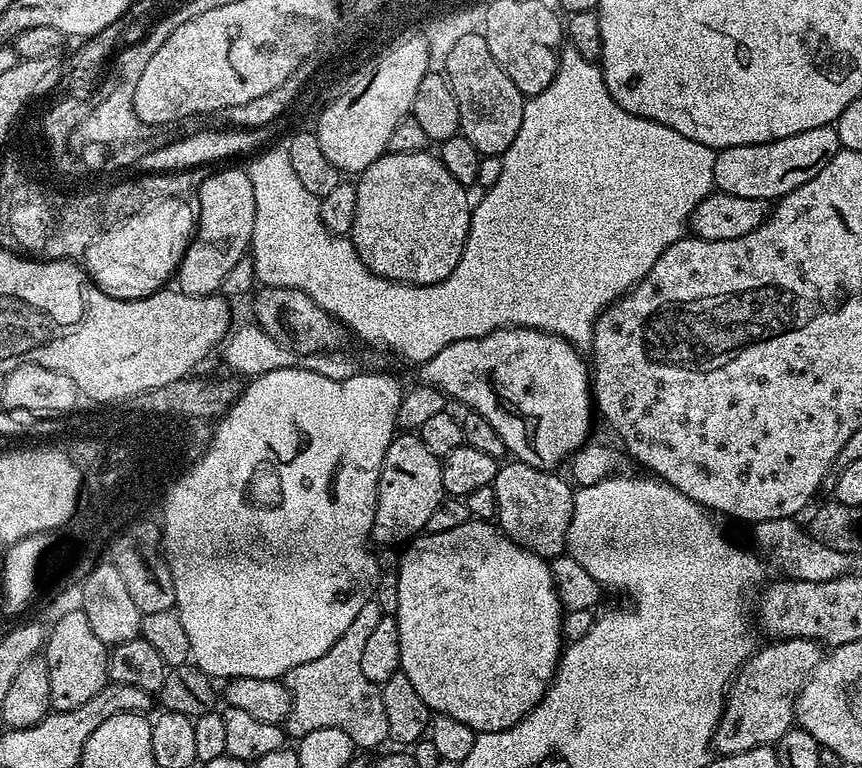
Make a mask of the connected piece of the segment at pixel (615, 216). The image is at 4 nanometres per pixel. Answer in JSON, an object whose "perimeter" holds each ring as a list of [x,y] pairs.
{"perimeter":[[[568,46],[560,53],[560,68],[554,74],[554,78],[550,82],[550,86],[546,86],[546,90],[542,90],[536,96],[527,97],[524,101],[524,113],[522,114],[522,126],[518,126],[518,135],[514,138],[514,142],[510,142],[510,146],[504,151],[503,156],[500,157],[502,162],[502,174],[498,174],[498,182],[494,182],[494,186],[490,186],[484,193],[484,197],[479,201],[475,201],[472,217],[470,218],[470,230],[466,238],[466,246],[462,250],[462,258],[458,262],[458,266],[454,266],[454,270],[442,282],[437,284],[400,284],[397,280],[387,280],[378,274],[371,272],[362,262],[362,258],[358,258],[356,248],[353,246],[351,239],[348,236],[333,236],[328,231],[328,227],[322,222],[320,217],[320,200],[314,194],[310,194],[310,190],[306,190],[306,186],[302,186],[298,174],[294,174],[294,166],[290,166],[290,154],[287,147],[280,146],[280,148],[269,147],[267,150],[261,151],[259,154],[253,155],[246,164],[246,171],[250,178],[250,186],[254,186],[254,230],[252,231],[252,243],[250,245],[250,257],[253,260],[254,270],[256,271],[256,279],[261,285],[268,285],[270,287],[294,287],[301,288],[310,298],[314,300],[324,311],[328,311],[334,319],[340,321],[345,329],[354,337],[361,336],[364,340],[369,340],[370,343],[385,344],[392,352],[397,352],[400,356],[405,356],[408,360],[417,360],[423,362],[434,358],[434,354],[438,354],[438,350],[442,350],[450,342],[458,342],[459,340],[468,340],[471,336],[485,336],[488,332],[495,332],[497,328],[505,326],[515,326],[518,328],[540,328],[544,332],[552,332],[556,336],[561,336],[562,339],[568,340],[571,344],[577,346],[587,345],[589,343],[592,328],[596,324],[596,318],[614,301],[619,300],[625,292],[636,287],[645,274],[649,272],[654,266],[654,262],[658,262],[660,255],[665,252],[671,244],[678,242],[685,235],[686,225],[692,216],[694,206],[698,206],[698,202],[702,202],[702,198],[706,198],[714,190],[714,158],[716,152],[711,148],[702,146],[702,142],[694,142],[694,138],[686,138],[686,134],[678,134],[678,130],[670,130],[670,126],[662,126],[658,122],[654,122],[650,118],[642,118],[630,114],[626,110],[622,110],[622,106],[618,106],[618,102],[614,102],[614,98],[606,90],[606,82],[604,81],[604,74],[600,71],[599,63],[593,62],[591,59],[583,57],[582,54],[576,52],[576,49]]]}

